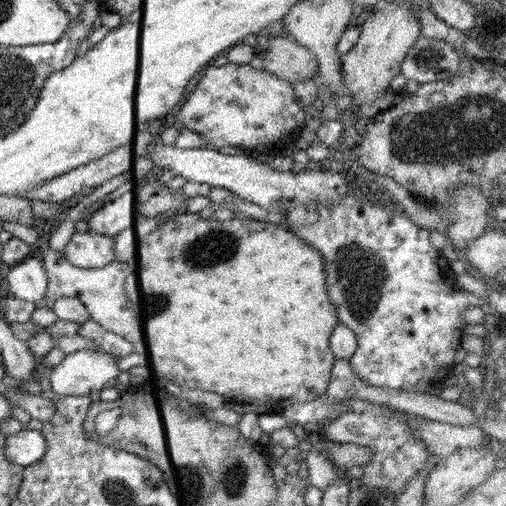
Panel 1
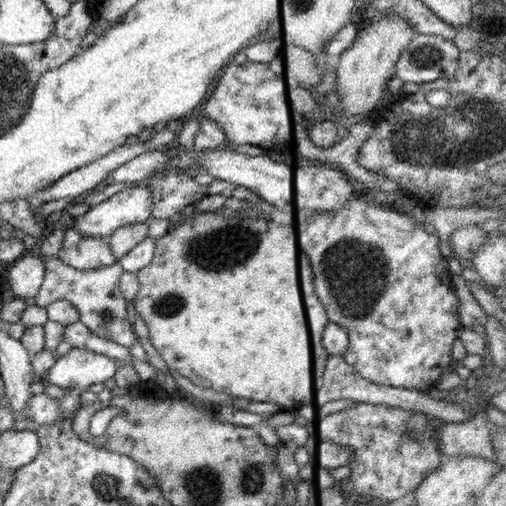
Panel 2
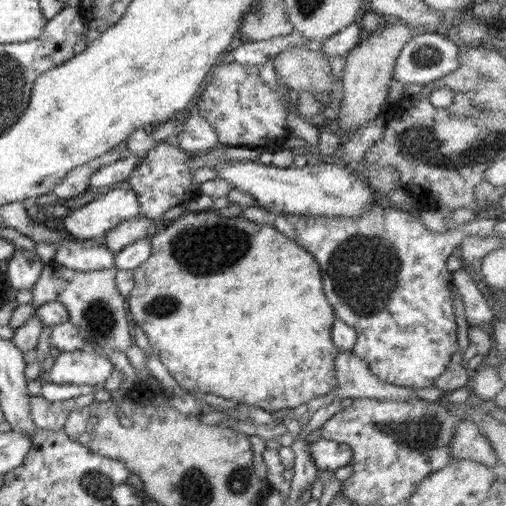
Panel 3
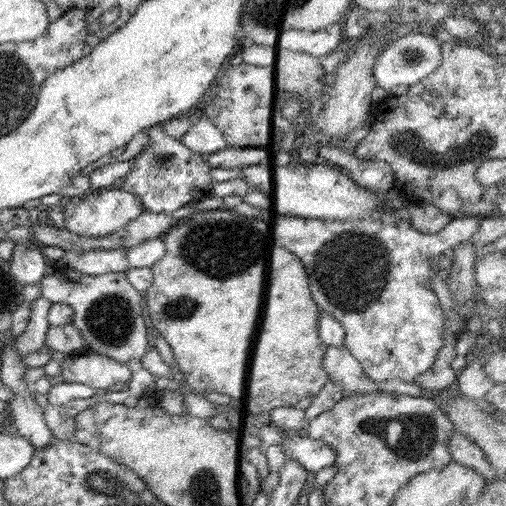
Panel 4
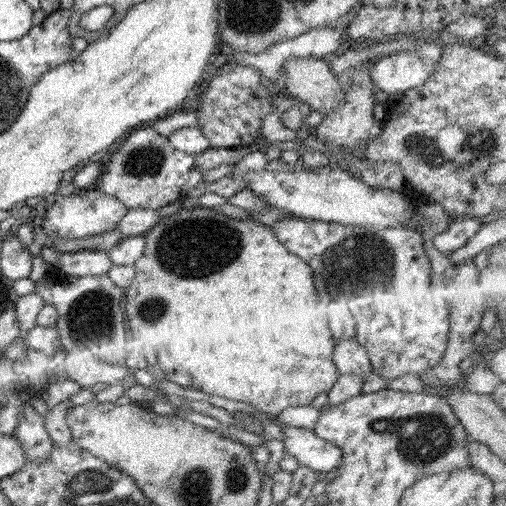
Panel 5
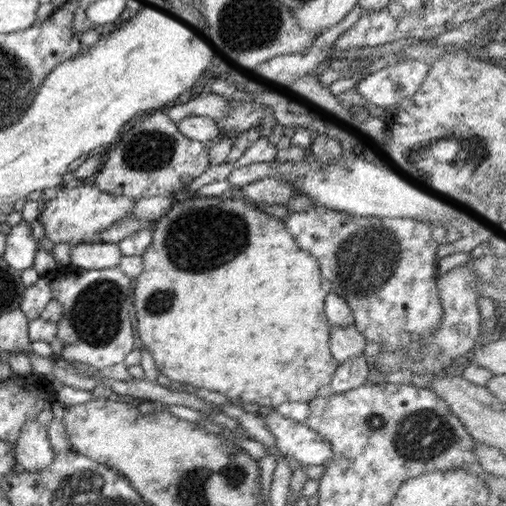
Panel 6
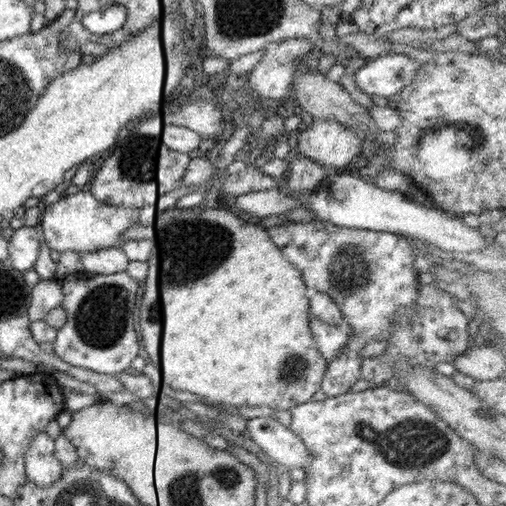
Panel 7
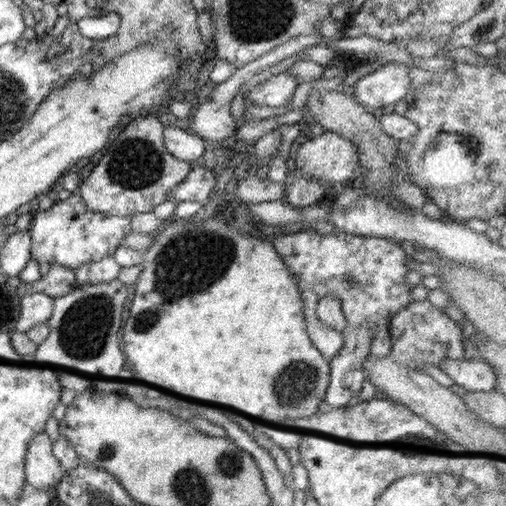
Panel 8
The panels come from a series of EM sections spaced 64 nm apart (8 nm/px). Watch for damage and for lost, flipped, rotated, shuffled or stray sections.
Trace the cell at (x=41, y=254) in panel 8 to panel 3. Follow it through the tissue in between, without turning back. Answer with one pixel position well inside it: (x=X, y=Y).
(x=91, y=222)

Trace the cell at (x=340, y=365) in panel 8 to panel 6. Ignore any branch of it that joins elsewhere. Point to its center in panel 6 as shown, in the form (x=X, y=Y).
(x=352, y=375)

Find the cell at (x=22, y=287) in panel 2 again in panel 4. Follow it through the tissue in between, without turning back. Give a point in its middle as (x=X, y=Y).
(x=29, y=264)

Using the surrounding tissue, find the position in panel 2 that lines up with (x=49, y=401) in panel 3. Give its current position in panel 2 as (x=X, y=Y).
(x=54, y=401)

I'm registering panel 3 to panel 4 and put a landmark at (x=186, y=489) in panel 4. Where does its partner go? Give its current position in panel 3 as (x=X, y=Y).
(x=175, y=488)

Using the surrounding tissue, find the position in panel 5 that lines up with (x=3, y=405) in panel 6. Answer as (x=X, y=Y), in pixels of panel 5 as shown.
(x=5, y=407)

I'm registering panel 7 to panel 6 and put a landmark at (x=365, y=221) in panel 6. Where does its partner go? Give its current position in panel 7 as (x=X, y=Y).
(x=350, y=232)

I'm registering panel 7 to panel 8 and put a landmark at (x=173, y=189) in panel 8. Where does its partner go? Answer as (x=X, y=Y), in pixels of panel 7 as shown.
(x=167, y=181)

